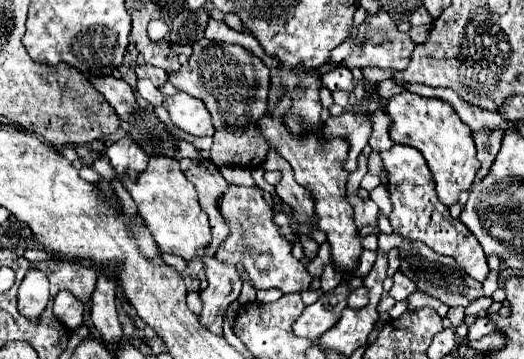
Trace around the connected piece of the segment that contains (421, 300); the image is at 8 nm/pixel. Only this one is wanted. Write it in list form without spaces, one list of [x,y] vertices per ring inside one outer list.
[[[422,292],[410,294],[410,296],[408,296],[408,308],[410,308],[410,310],[418,310],[420,306],[430,306],[430,308],[434,308],[442,318],[446,317],[448,313],[448,306],[444,306],[444,303],[440,302],[440,300],[432,298],[432,296],[428,296],[428,294],[422,294]]]

